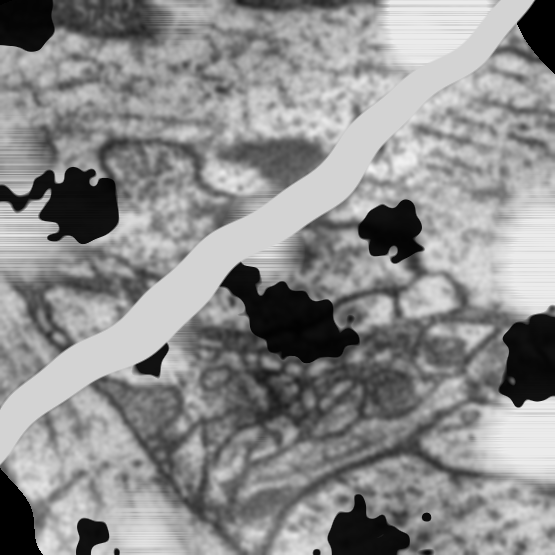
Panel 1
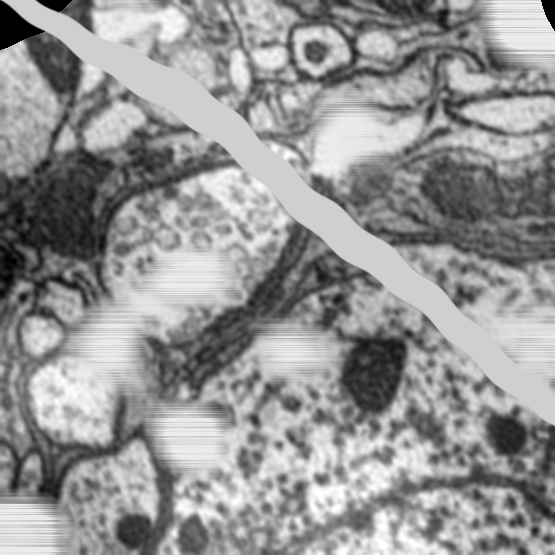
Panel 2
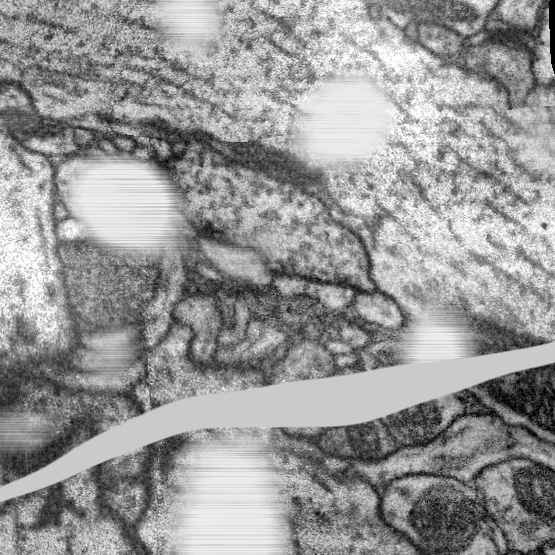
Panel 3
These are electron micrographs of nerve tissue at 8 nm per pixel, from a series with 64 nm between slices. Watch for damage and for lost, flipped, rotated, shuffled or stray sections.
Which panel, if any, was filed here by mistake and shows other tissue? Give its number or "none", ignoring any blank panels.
2

